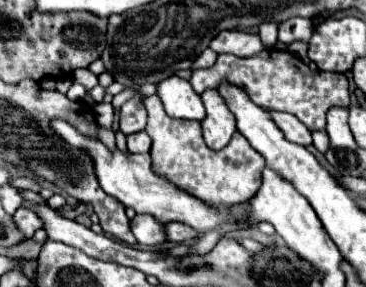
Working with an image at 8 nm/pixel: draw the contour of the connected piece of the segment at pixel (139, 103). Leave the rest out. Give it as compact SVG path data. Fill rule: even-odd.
M139 97L129 99L121 107L119 117L121 117L121 131L125 135L133 135L133 133L143 131L145 129L145 123L147 123L147 111L145 111L143 99L139 99Z

